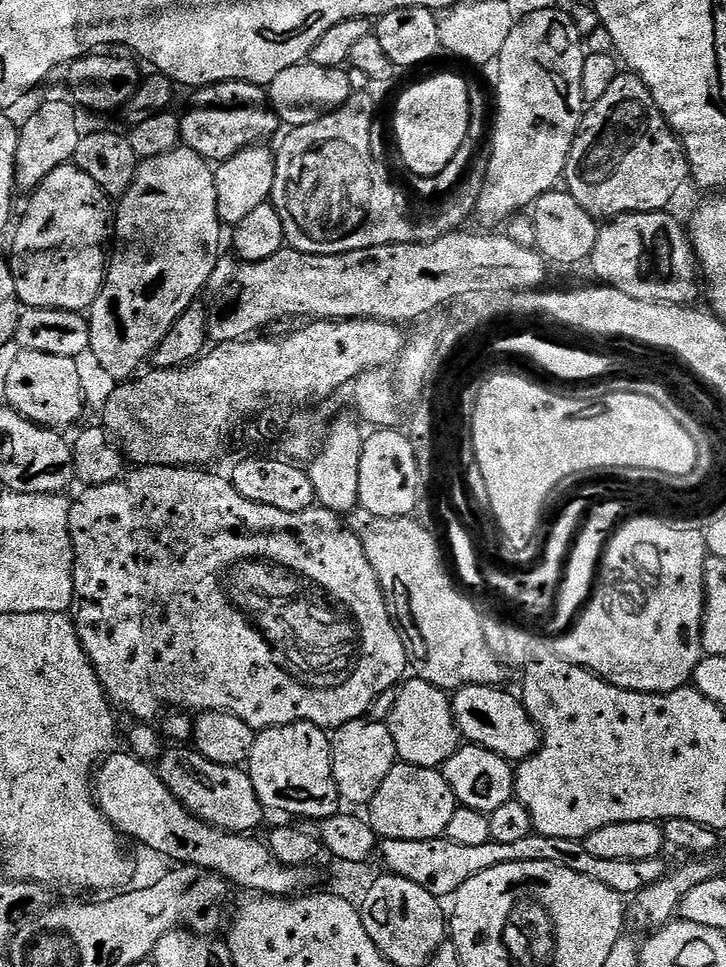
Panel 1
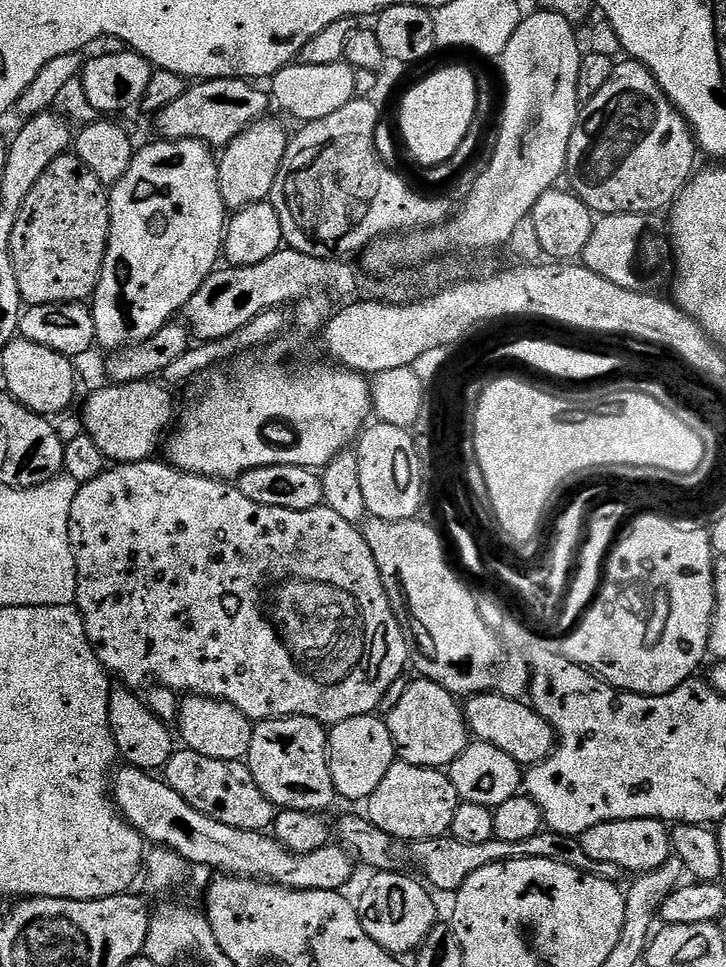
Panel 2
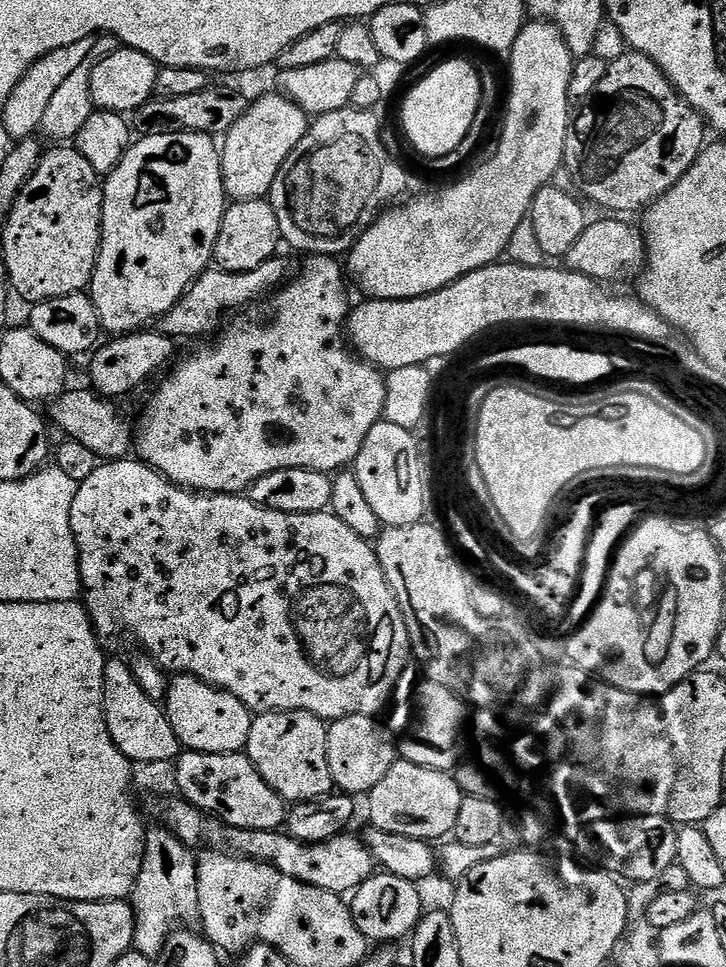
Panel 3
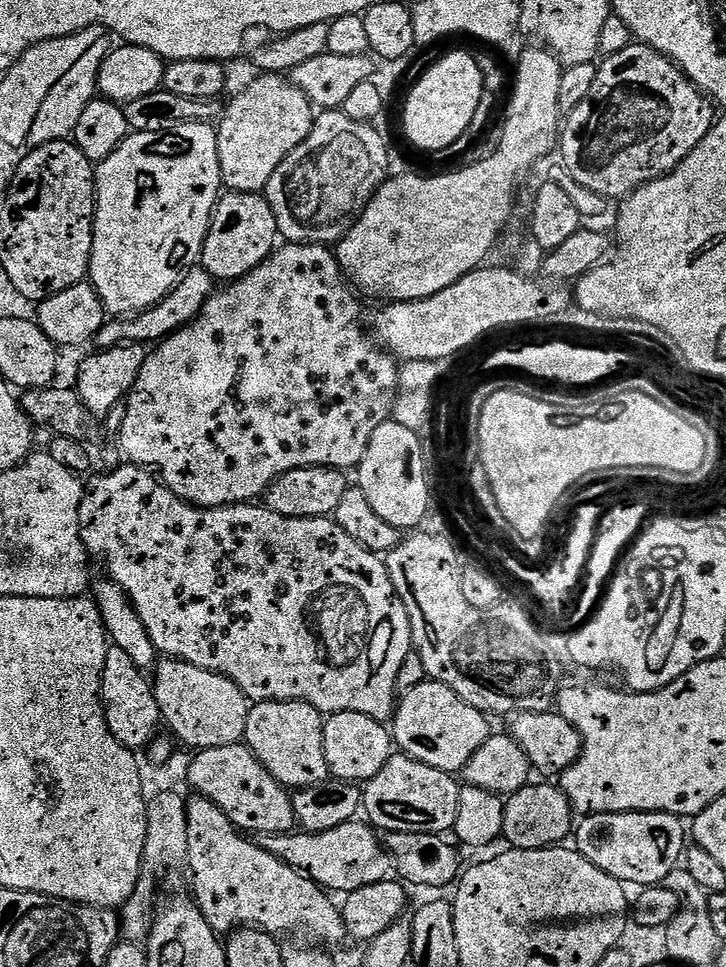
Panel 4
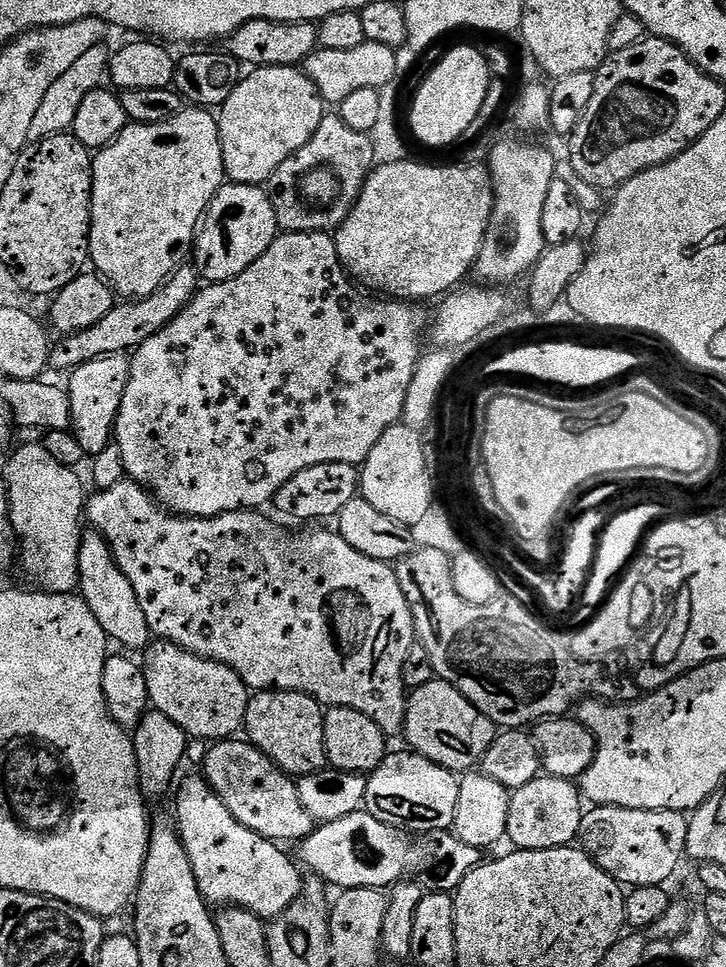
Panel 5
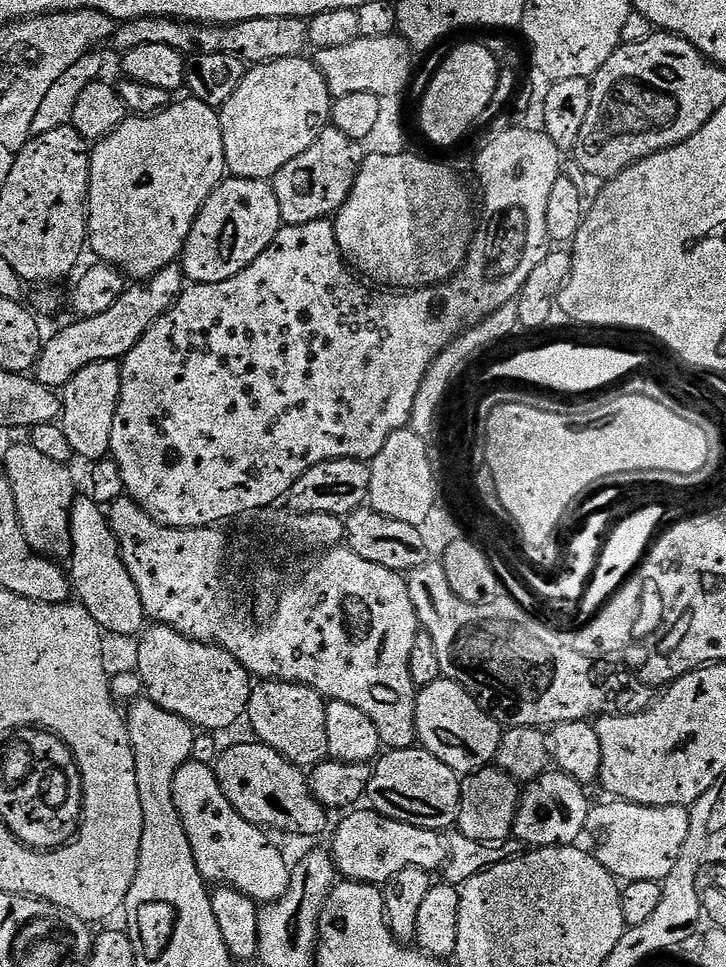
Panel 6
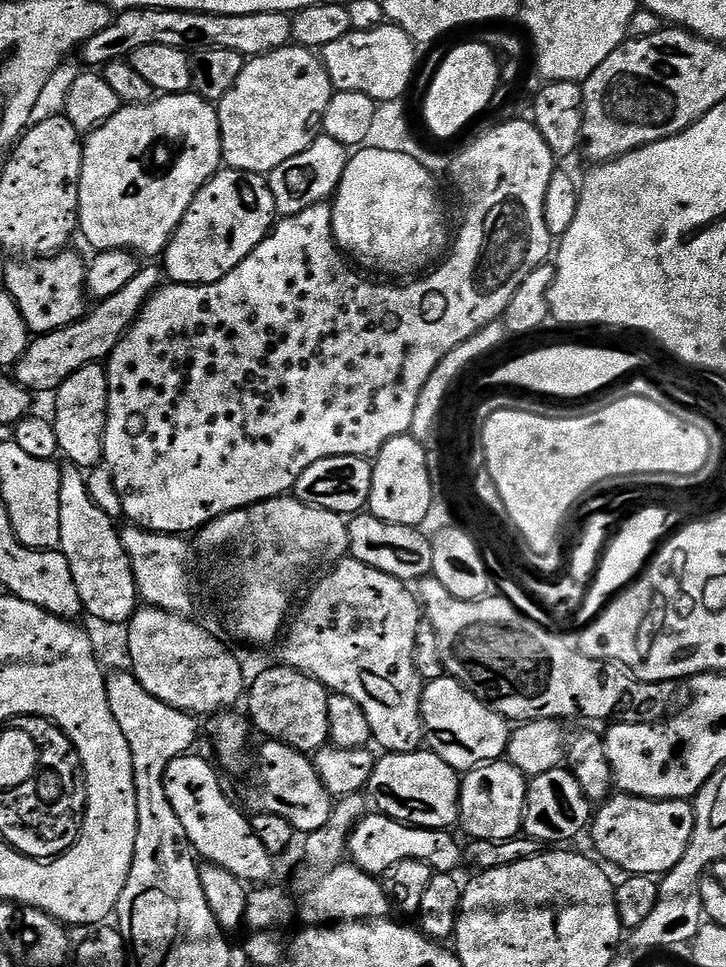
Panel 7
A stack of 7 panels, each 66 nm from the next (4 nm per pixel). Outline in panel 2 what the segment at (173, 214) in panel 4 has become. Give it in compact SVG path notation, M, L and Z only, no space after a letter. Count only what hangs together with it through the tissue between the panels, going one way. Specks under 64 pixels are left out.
M153 139L153 144L148 144L144 149L137 151L130 162L130 170L122 174L118 183L111 185L108 194L108 209L110 210L110 230L108 231L108 245L104 255L104 265L100 281L96 287L96 293L90 297L90 307L94 318L94 330L96 331L96 344L99 347L115 350L117 348L129 348L135 344L146 342L158 330L162 330L173 319L175 314L183 313L186 302L194 298L194 294L206 282L211 272L216 271L222 260L224 251L224 234L226 231L226 209L222 202L222 190L218 186L218 170L220 165L213 149L200 140L162 140Z

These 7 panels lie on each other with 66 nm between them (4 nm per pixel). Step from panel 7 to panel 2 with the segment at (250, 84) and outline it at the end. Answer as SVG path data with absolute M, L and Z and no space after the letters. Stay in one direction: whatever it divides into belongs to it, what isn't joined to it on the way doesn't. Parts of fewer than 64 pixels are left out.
M265 118L251 124L242 134L238 134L238 138L229 142L218 156L218 186L222 190L225 209L239 210L251 204L263 204L271 197L289 139L290 132L278 121Z

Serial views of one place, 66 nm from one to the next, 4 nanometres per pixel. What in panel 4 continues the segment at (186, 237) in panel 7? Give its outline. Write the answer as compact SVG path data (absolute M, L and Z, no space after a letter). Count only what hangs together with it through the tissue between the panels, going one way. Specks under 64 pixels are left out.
M229 192L221 195L212 212L200 264L220 282L239 280L272 255L278 244L274 210L263 195L255 192Z

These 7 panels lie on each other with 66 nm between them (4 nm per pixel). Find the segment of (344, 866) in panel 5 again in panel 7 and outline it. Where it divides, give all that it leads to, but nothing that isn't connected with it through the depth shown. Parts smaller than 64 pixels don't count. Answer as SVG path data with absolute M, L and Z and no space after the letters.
M366 814L348 836L348 851L351 863L367 872L369 876L383 877L398 862L417 860L431 866L433 873L452 874L462 864L462 844L452 837L451 831L443 828L413 828L383 814Z

